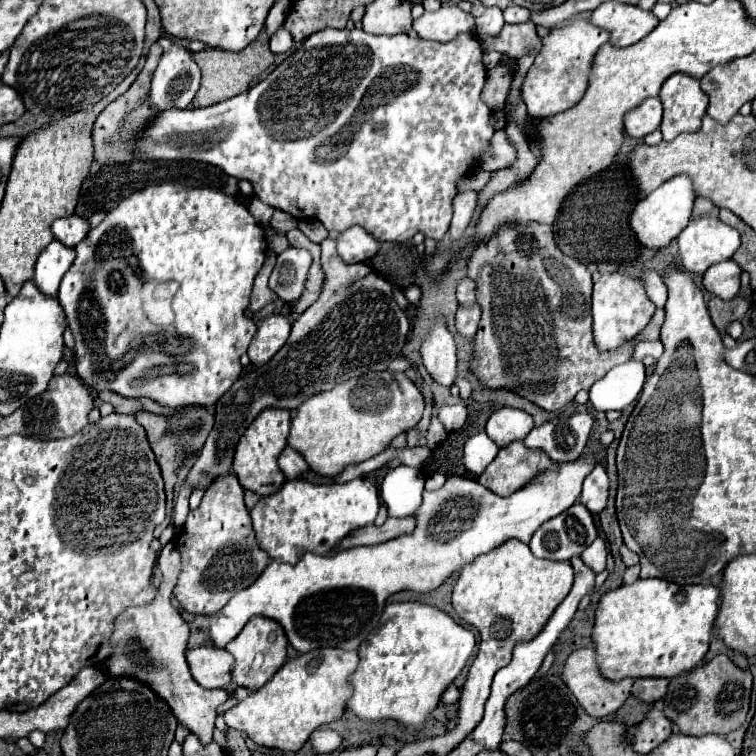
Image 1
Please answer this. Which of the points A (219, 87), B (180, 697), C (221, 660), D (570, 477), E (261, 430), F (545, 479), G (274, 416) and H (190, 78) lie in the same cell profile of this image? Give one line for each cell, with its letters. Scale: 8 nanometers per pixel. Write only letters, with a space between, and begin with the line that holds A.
A
B
C
D F
E G
H

